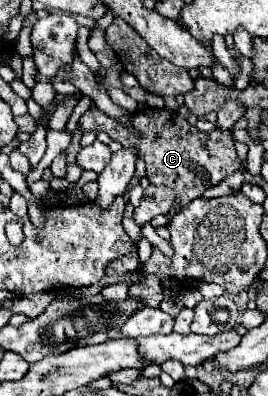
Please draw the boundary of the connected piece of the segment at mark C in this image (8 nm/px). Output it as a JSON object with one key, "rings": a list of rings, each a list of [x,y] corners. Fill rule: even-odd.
{"rings":[[[91,107],[81,119],[79,129],[83,133],[87,131],[107,131],[107,135],[113,141],[119,141],[125,149],[135,149],[137,157],[141,157],[147,165],[145,177],[151,185],[167,185],[175,193],[175,205],[173,207],[187,207],[193,199],[203,195],[203,189],[217,185],[227,175],[235,173],[241,167],[241,161],[235,153],[233,135],[231,131],[215,129],[211,133],[203,133],[189,125],[177,111],[169,109],[155,109],[155,107],[141,107],[135,113],[131,113],[131,121],[127,125],[117,123],[113,117],[107,117],[97,107]]]}

